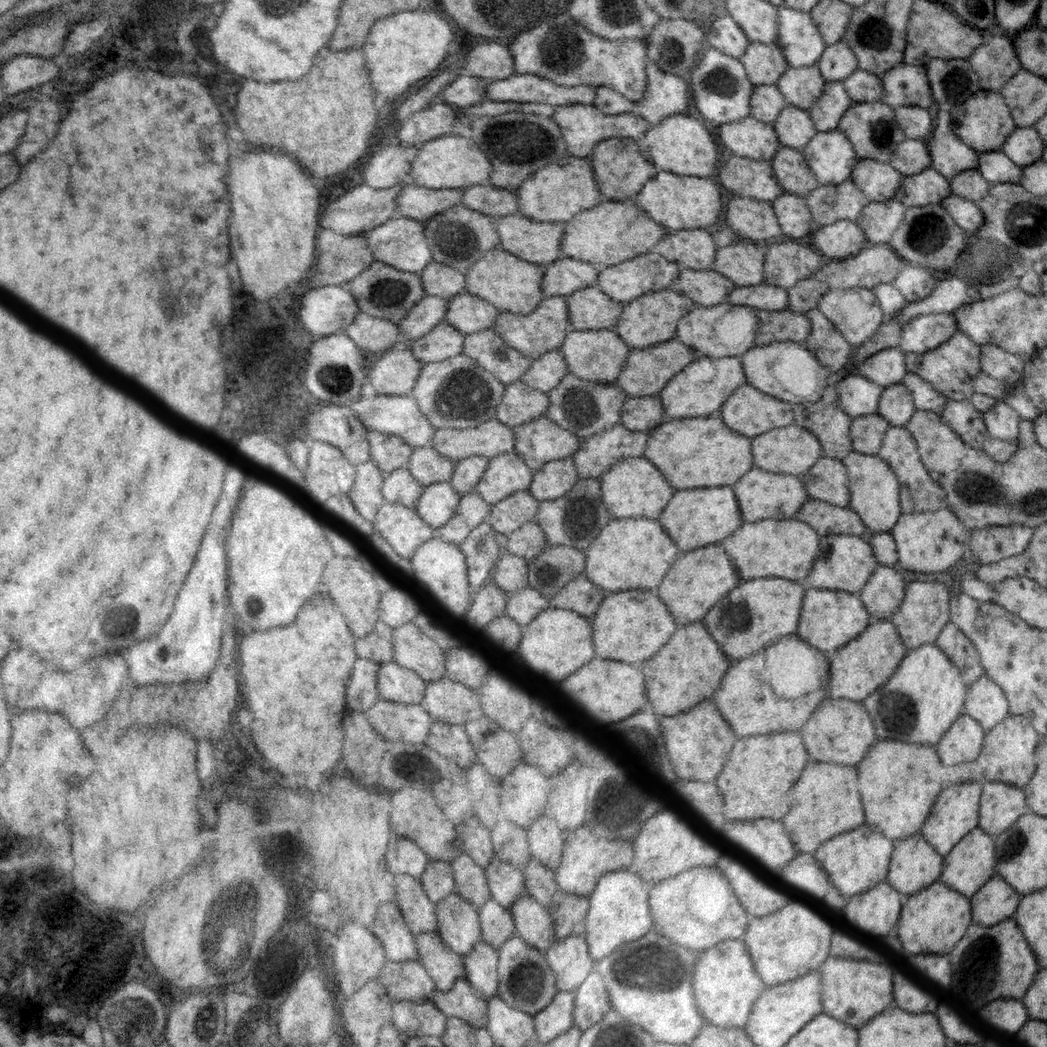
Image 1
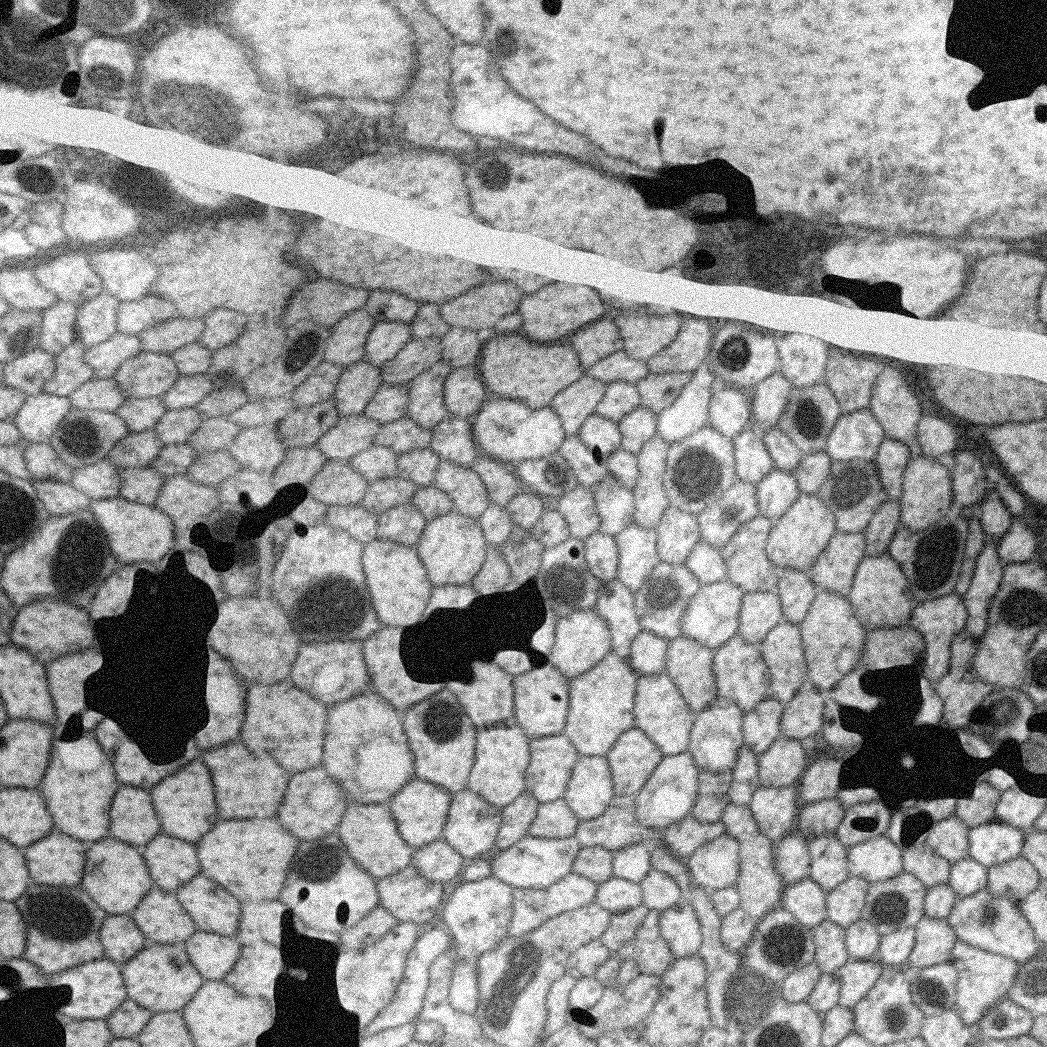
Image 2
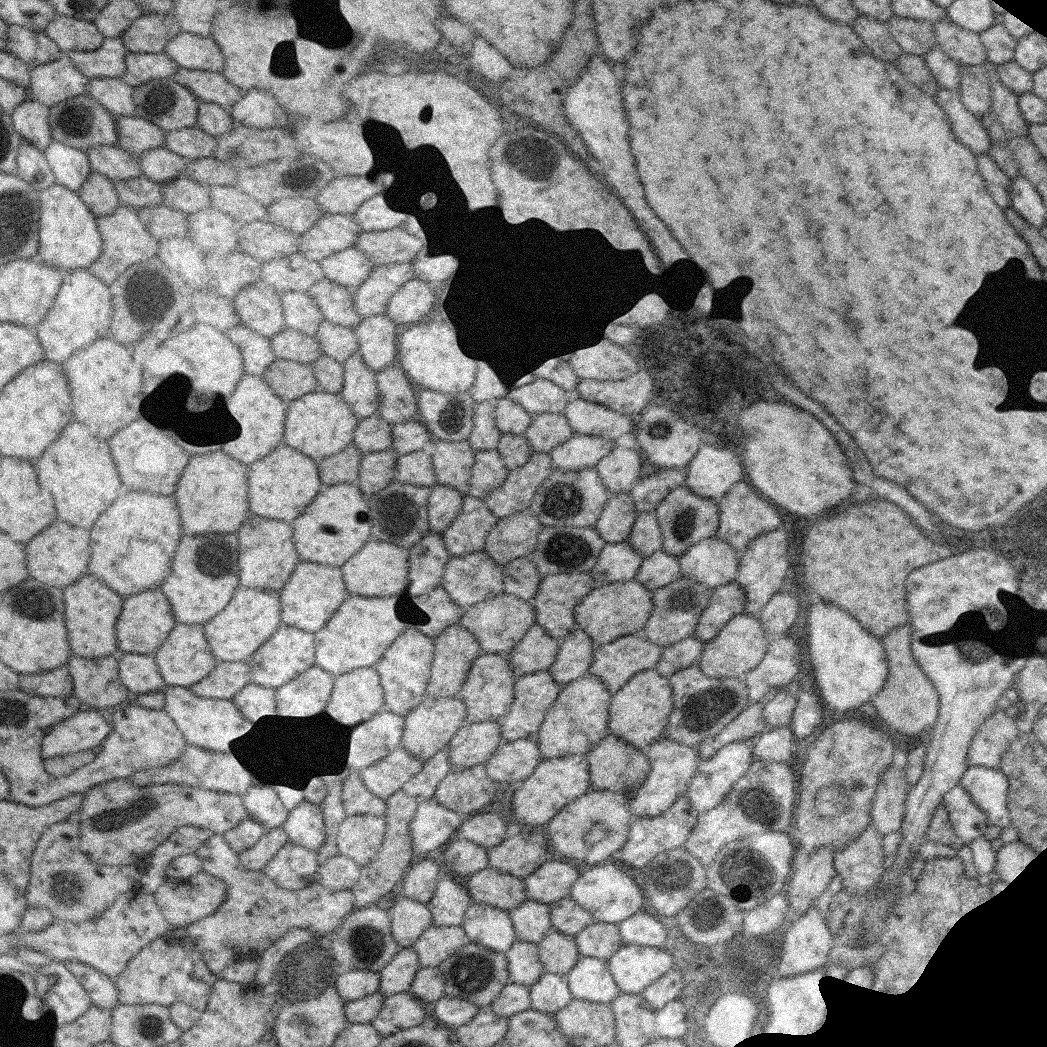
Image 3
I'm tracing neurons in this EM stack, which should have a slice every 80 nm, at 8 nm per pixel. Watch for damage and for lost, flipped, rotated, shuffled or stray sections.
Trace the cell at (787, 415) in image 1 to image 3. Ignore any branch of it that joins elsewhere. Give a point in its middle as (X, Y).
(358, 698)

